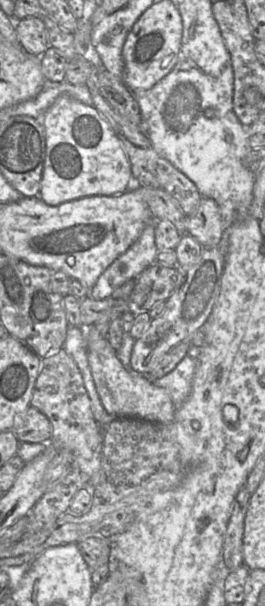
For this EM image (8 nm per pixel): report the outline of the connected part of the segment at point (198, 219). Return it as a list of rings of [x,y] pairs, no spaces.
[[[201,198],[195,214],[186,217],[185,231],[203,247],[215,247],[219,244],[224,232],[224,221],[215,200]]]

